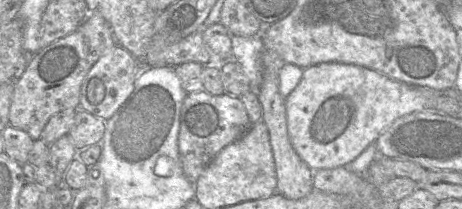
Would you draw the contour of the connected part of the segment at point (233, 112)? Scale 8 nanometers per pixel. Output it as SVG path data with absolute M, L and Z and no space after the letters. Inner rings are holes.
M205 90L187 93L180 113L178 150L184 175L192 183L227 145L244 135L252 124L239 97L227 93L211 95Z

